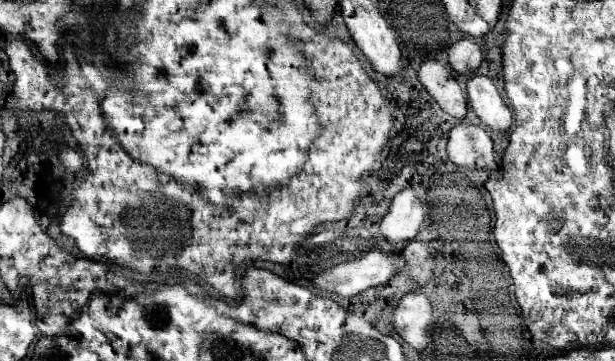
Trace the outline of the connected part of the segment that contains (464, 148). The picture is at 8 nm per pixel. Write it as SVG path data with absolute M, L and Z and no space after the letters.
M466 120L458 122L450 130L448 156L456 166L464 168L486 168L486 170L498 168L494 162L490 134L482 126L470 124Z

